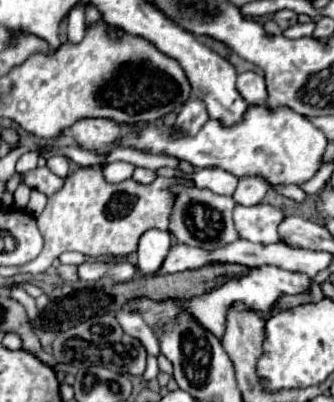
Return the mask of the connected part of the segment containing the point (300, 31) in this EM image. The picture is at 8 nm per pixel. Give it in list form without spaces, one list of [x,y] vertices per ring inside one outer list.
[[[315,21],[305,23],[305,25],[297,23],[297,25],[289,27],[289,29],[285,29],[285,31],[283,31],[283,35],[285,35],[285,37],[289,37],[289,39],[299,39],[299,37],[309,37],[309,35],[313,33],[313,29],[315,29]]]

